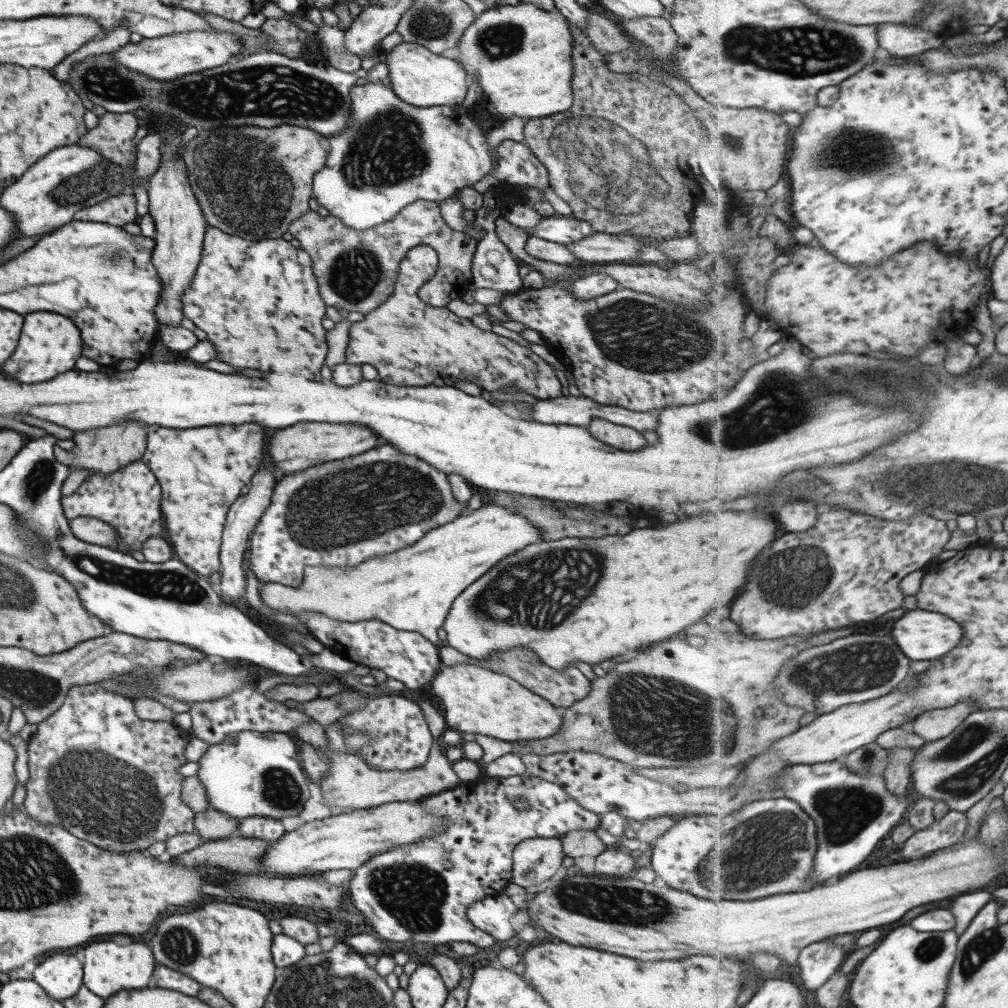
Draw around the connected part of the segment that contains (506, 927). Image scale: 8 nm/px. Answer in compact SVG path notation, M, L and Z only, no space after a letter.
M506 893L482 898L467 908L467 918L474 927L481 928L504 944L514 941L516 932L511 919L519 916L516 905Z

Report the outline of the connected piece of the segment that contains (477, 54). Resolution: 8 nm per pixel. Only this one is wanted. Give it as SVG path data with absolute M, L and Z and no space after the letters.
M520 1L518 4L498 5L497 7L485 10L482 14L475 17L474 22L466 29L462 35L457 49L460 52L457 60L466 70L470 77L474 72L478 72L480 77L480 86L483 90L482 102L486 103L486 110L496 121L511 119L514 117L524 118L526 120L534 118L548 117L557 113L565 112L572 107L572 79L573 79L573 33L574 28L570 28L565 16L560 11L546 11L542 7L538 8L535 4Z

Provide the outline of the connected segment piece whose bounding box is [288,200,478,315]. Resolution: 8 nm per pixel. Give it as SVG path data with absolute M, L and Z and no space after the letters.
M437 201L413 202L392 220L364 231L348 228L332 214L322 217L308 210L290 223L288 232L311 256L319 291L327 306L364 315L378 308L394 292L398 267L406 253L420 245L432 247L439 258L435 275L418 289L422 301L430 306L446 307L450 300L461 299L470 290L473 254L478 241L452 230L443 219Z

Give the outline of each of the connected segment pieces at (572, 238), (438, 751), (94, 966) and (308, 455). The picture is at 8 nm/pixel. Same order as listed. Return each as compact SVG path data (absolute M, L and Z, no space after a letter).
M574 216L543 217L540 224L532 228L522 228L529 237L538 236L542 240L570 245L594 235L594 227Z
M410 694L421 706L426 723L435 738L434 746L429 752L428 760L417 769L379 771L371 769L358 755L354 753L335 753L328 749L330 770L327 777L321 780L324 804L329 807L341 808L342 811L352 811L380 806L386 803L415 801L419 802L426 796L438 794L447 788L461 784L461 778L454 772L453 763L445 757L442 736L448 728L444 716L426 700Z
M128 940L96 942L80 950L79 956L83 963L83 985L103 999L124 989L152 986L150 978L154 974L154 956L144 944L134 944Z
M302 422L298 426L290 426L286 430L278 430L270 438L268 454L270 460L276 464L276 470L282 470L283 475L289 475L298 470L306 470L310 466L354 457L366 450L378 447L380 438L372 434L366 426L350 426L350 424L332 424L332 422Z

